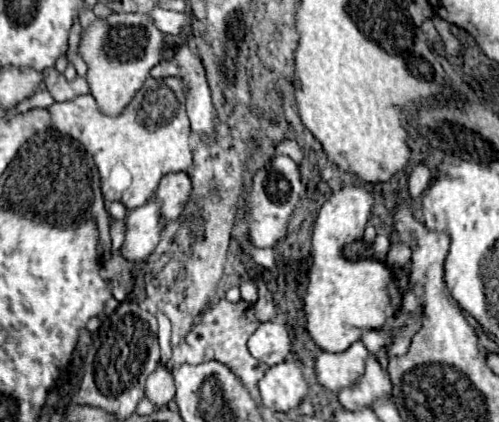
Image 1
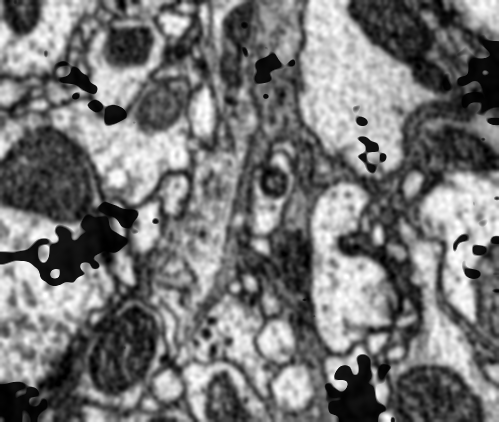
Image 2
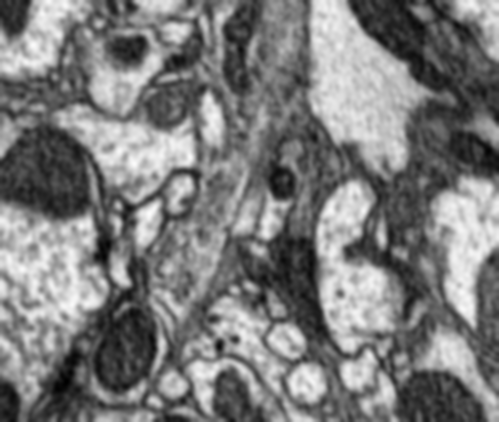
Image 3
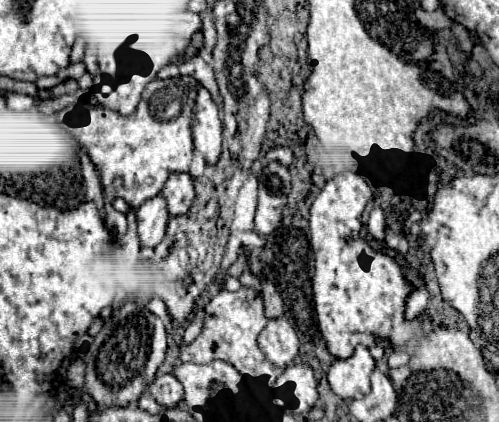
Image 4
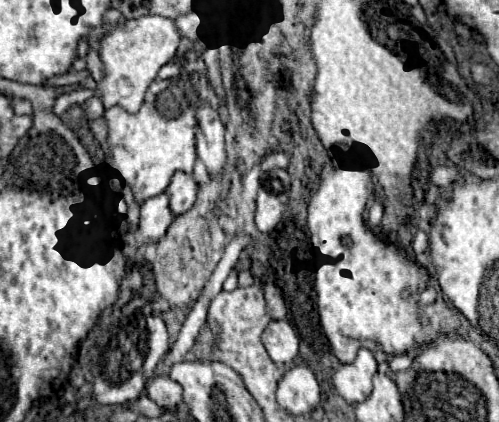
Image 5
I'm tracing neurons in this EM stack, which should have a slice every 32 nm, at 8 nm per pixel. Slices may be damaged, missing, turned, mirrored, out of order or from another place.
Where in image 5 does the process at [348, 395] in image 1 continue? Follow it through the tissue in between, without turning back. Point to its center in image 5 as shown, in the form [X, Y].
[385, 410]

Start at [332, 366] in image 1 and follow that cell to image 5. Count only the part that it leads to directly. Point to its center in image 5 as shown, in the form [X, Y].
[356, 382]

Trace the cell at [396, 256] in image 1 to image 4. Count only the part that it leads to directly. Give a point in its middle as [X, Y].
[399, 242]

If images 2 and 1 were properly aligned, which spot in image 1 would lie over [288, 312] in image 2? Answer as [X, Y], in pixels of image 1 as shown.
[284, 318]

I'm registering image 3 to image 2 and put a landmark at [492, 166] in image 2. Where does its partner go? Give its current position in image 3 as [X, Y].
[494, 167]

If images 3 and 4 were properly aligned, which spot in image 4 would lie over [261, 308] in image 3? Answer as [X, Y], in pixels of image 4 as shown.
[257, 304]

